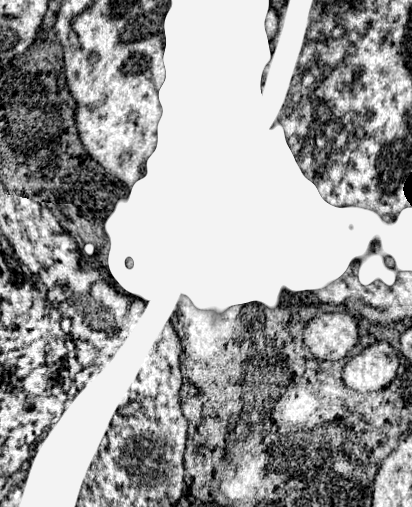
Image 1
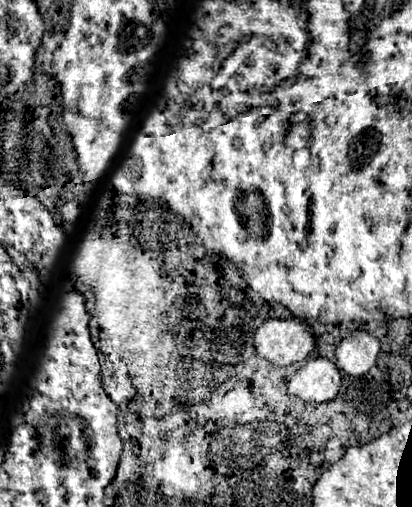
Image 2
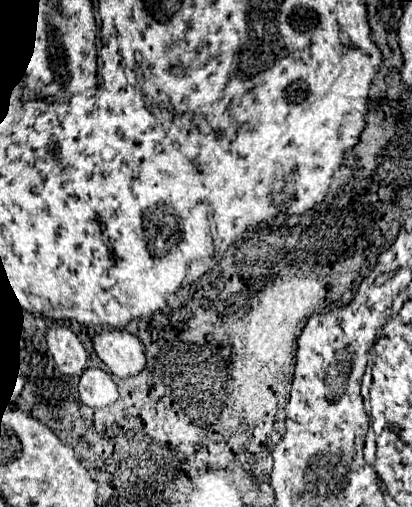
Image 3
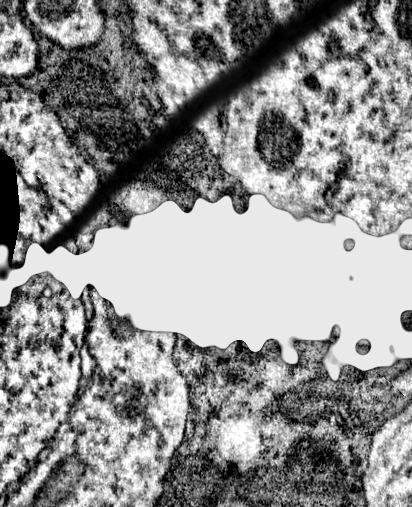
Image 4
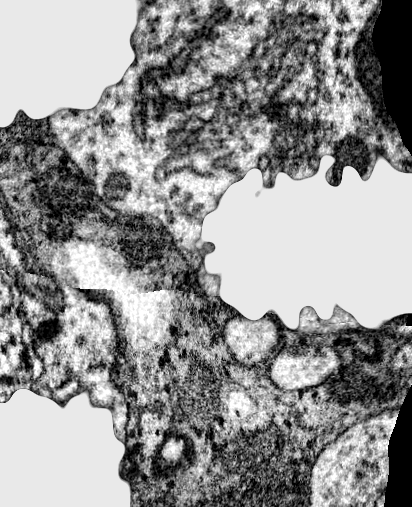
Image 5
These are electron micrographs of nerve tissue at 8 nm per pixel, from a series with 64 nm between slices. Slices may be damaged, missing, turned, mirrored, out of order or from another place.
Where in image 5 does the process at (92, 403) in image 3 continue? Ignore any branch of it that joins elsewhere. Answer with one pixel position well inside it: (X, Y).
(303, 367)

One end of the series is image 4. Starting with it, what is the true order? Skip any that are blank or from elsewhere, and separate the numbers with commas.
4, 3, 2, 1, 5

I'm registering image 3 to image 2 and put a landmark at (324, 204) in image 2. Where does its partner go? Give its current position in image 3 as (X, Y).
(81, 211)

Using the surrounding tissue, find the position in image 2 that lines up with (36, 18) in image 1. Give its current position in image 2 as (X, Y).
(27, 55)

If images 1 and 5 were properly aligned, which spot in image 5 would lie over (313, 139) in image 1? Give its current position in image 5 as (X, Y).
(273, 140)

